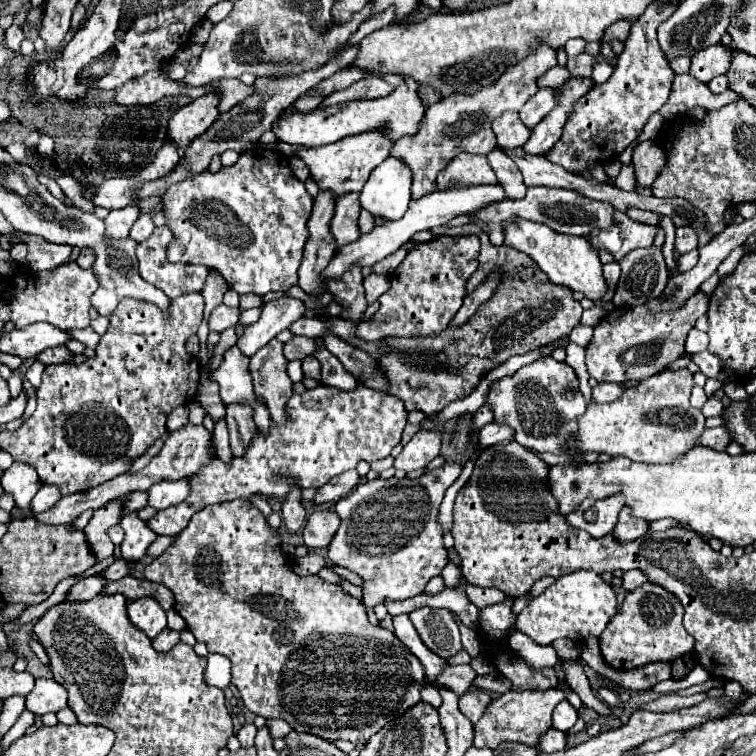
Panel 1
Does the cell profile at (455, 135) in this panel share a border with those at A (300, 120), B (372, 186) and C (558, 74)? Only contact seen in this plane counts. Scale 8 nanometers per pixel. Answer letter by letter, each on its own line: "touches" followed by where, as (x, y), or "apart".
A: touches (417, 127)
B: touches (410, 171)
C: touches (542, 74)

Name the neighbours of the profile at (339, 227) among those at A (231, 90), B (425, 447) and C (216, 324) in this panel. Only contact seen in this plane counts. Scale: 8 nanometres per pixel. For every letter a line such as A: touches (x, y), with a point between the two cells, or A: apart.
A: apart
B: apart
C: apart

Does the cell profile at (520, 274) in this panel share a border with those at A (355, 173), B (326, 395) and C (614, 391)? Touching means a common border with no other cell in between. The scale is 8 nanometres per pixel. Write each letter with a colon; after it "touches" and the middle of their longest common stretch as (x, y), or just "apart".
A: apart
B: touches (401, 399)
C: apart

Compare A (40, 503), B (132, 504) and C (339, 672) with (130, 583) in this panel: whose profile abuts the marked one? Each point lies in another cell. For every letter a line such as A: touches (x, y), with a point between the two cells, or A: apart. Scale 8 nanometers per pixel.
A: apart
B: apart
C: touches (163, 585)

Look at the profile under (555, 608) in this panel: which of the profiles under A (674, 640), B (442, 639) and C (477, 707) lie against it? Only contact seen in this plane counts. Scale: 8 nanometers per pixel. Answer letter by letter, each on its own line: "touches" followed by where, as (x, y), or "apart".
A: touches (609, 621)
B: apart
C: apart

